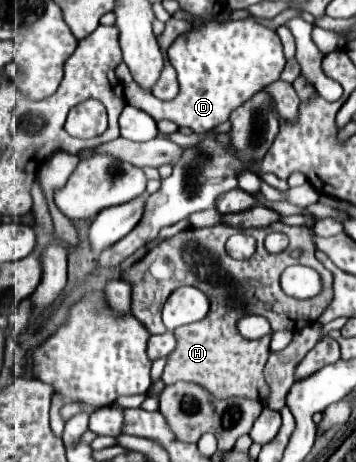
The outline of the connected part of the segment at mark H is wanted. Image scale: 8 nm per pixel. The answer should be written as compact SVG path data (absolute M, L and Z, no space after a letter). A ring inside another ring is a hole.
M274 222L264 228L248 228L246 234L256 238L256 252L248 260L234 260L226 254L226 240L228 236L236 234L236 228L218 224L210 228L188 228L178 232L176 236L162 240L154 246L142 260L134 262L128 270L122 272L122 280L132 286L132 314L148 328L150 334L166 332L162 322L162 306L166 298L180 288L182 284L196 286L198 290L206 292L210 300L210 312L200 322L192 322L174 330L176 348L166 358L162 380L166 384L174 384L178 380L196 382L202 388L210 390L216 398L228 396L244 396L264 400L268 396L268 386L264 382L262 368L270 354L270 334L262 336L260 340L246 340L238 330L236 322L242 314L258 314L268 318L272 332L276 330L302 330L318 320L322 310L330 304L332 298L332 274L316 260L314 242L306 226L286 226L282 222ZM270 232L284 232L290 238L286 252L270 254L264 248L264 238ZM300 250L298 258L292 258L290 252ZM288 264L306 264L314 268L322 278L322 292L308 300L290 298L280 288L280 274Z

